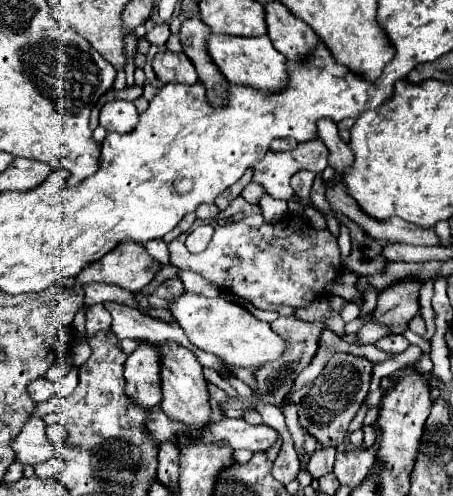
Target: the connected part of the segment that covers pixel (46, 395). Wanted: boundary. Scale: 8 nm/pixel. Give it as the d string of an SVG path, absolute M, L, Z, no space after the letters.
M42 377L42 379L36 379L27 386L27 391L34 401L34 403L42 403L42 401L48 401L54 393L52 393L52 381Z

